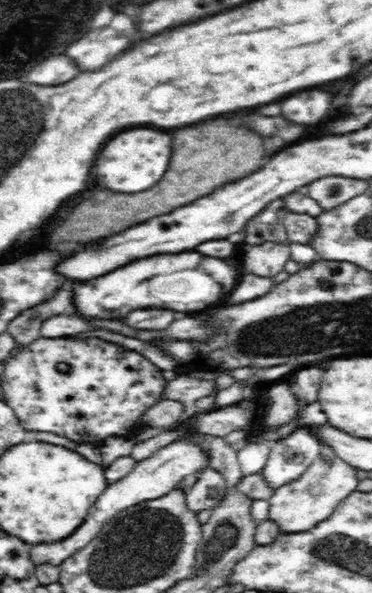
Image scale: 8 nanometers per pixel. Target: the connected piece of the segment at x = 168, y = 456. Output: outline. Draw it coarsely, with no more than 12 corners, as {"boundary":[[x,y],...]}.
{"boundary":[[184,437],[112,482],[62,542],[29,548],[31,562],[62,564],[122,510],[167,495],[208,466]]}

